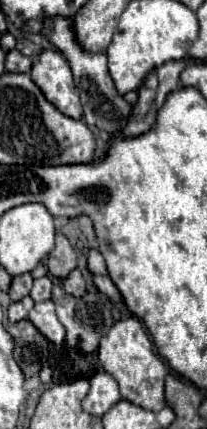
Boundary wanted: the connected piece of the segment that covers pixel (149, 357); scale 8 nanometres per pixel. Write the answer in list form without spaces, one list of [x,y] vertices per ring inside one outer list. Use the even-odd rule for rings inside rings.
[[[121,319],[107,331],[107,335],[103,335],[99,347],[99,363],[119,383],[123,399],[129,399],[131,403],[155,413],[165,407],[163,379],[167,375],[167,367],[163,359],[157,353],[153,353],[153,345],[140,319]]]

